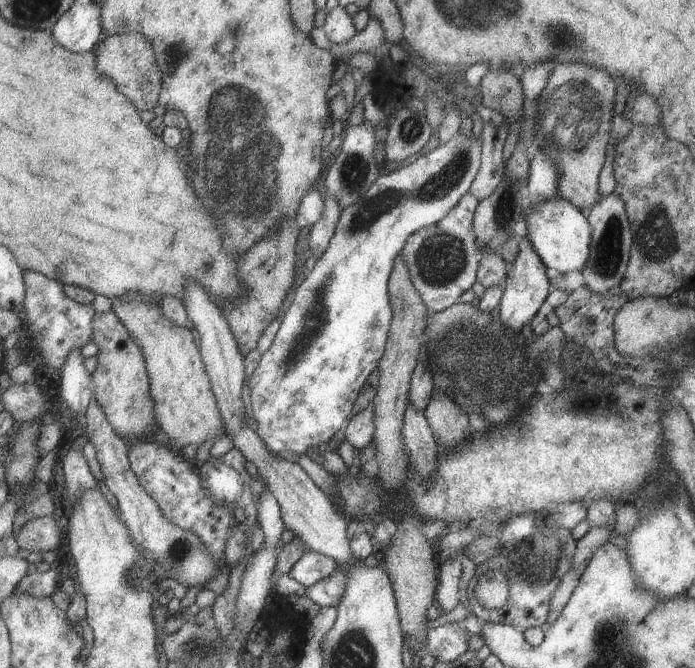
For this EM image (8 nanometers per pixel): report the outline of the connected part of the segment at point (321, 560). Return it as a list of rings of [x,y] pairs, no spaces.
[[[309,551],[304,553],[302,558],[294,564],[289,576],[308,587],[327,578],[337,569],[338,566],[332,558],[323,556],[315,551]]]

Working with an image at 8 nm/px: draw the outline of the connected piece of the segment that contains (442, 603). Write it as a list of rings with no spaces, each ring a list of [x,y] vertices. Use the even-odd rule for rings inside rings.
[[[458,558],[445,561],[438,568],[439,586],[436,605],[444,613],[460,605],[460,580],[463,572],[464,568]]]

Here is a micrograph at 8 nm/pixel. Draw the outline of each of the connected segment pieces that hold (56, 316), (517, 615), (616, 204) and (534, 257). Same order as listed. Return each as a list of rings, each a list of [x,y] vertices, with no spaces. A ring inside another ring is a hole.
[[[24,272],[26,328],[34,340],[44,361],[41,369],[53,377],[59,377],[63,365],[72,350],[80,351],[93,340],[94,308],[92,304],[80,304],[66,296],[56,280],[38,272]]]
[[[528,511],[516,515],[504,516],[501,517],[501,519],[503,521],[499,528],[499,555],[475,568],[475,576],[468,582],[467,598],[469,599],[469,606],[480,622],[489,621],[502,625],[508,624],[522,632],[532,628],[543,628],[549,620],[550,598],[558,589],[559,583],[562,582],[562,578],[565,578],[566,574],[569,574],[570,568],[572,568],[578,541],[574,540],[570,529],[560,527],[556,523],[549,523],[547,518],[540,512],[532,513]],[[498,570],[504,572],[504,575],[507,577],[510,586],[509,598],[504,607],[488,609],[477,600],[475,589],[478,585],[478,580],[480,580],[486,572]]]
[[[611,193],[602,202],[596,203],[587,217],[590,223],[592,242],[590,242],[590,256],[582,270],[586,288],[594,294],[608,293],[608,290],[621,284],[631,258],[632,232],[630,220],[624,208],[624,201],[620,196]]]
[[[528,235],[522,237],[519,242],[518,256],[508,271],[508,276],[503,283],[504,296],[499,304],[500,312],[498,317],[499,324],[506,326],[511,330],[521,332],[523,326],[530,322],[540,306],[547,300],[550,294],[550,282],[546,276],[546,265],[542,262],[540,255],[534,250],[534,247],[528,240]]]

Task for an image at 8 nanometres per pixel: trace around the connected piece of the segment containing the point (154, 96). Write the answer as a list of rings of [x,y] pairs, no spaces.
[[[129,32],[119,35],[105,34],[94,49],[96,54],[96,68],[100,74],[106,74],[118,87],[118,90],[134,102],[138,110],[152,110],[158,104],[162,72],[156,64],[156,55],[152,43],[138,34]]]

